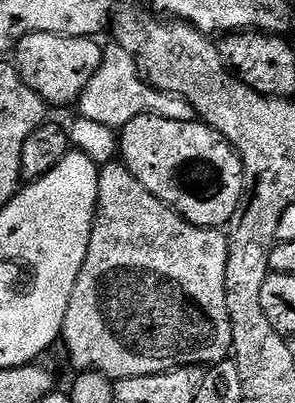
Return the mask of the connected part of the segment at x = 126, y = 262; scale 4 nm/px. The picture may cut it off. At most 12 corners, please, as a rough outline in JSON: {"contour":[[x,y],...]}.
{"contour":[[124,162],[60,338],[130,379],[230,358],[229,240]]}

